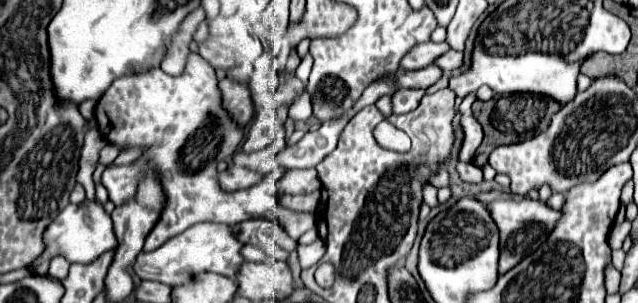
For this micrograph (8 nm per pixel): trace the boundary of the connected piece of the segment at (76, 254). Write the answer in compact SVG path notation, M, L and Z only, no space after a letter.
M84 201L80 205L70 203L46 227L42 239L44 239L44 251L30 265L30 271L38 273L38 275L46 275L46 269L54 257L64 257L64 259L68 259L68 263L92 263L98 255L116 247L116 235L112 229L110 215L104 211L104 207L100 203L90 203L90 201Z

